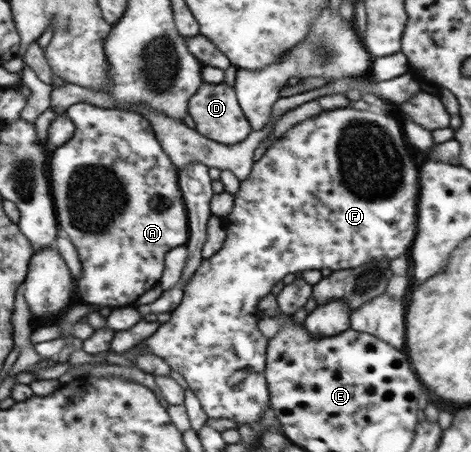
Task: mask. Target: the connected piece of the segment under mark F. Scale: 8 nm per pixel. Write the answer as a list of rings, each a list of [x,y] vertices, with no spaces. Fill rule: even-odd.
[[[350,107],[339,108],[331,111],[323,111],[319,113],[319,115],[315,115],[311,117],[311,119],[305,119],[305,121],[301,121],[301,123],[297,123],[295,127],[291,127],[289,131],[285,131],[285,135],[283,137],[279,137],[279,139],[275,140],[271,143],[270,148],[263,154],[263,156],[256,162],[254,162],[251,173],[247,176],[247,179],[244,179],[240,183],[240,188],[238,192],[235,194],[235,201],[233,204],[233,209],[225,216],[225,233],[226,239],[221,246],[221,249],[215,255],[209,257],[209,259],[203,259],[197,271],[191,276],[188,284],[184,287],[184,294],[181,300],[181,304],[173,311],[171,314],[171,321],[167,321],[167,323],[163,323],[157,331],[155,331],[155,335],[151,335],[151,337],[147,337],[143,343],[141,343],[141,351],[139,351],[139,345],[137,347],[133,347],[133,349],[129,349],[129,351],[125,351],[123,353],[123,357],[125,359],[133,359],[133,357],[137,357],[137,355],[145,355],[145,353],[151,353],[151,355],[155,355],[155,357],[161,357],[167,362],[167,365],[170,366],[170,369],[173,371],[177,371],[177,373],[181,374],[185,380],[187,381],[191,391],[199,398],[200,404],[203,406],[203,410],[207,414],[209,418],[227,418],[233,419],[237,422],[237,425],[243,425],[243,423],[249,423],[250,425],[256,426],[259,421],[259,418],[263,418],[263,414],[267,411],[267,406],[270,405],[270,389],[269,389],[269,381],[266,379],[266,362],[269,361],[267,358],[267,343],[270,343],[269,339],[265,337],[265,335],[261,335],[259,333],[259,327],[257,327],[257,323],[259,323],[260,319],[257,317],[253,317],[258,309],[259,300],[263,299],[266,295],[271,293],[271,287],[275,285],[275,283],[279,283],[282,281],[282,278],[285,275],[289,275],[289,273],[299,273],[303,271],[309,271],[311,269],[331,269],[332,272],[341,271],[341,270],[351,270],[353,268],[362,266],[364,263],[370,262],[371,260],[386,260],[390,261],[392,259],[398,258],[399,255],[403,255],[403,253],[409,253],[409,247],[411,247],[411,243],[414,243],[414,239],[417,237],[418,233],[418,202],[421,200],[421,194],[419,193],[419,180],[421,179],[421,174],[417,171],[417,165],[413,163],[413,159],[411,159],[411,155],[409,155],[409,151],[407,151],[407,145],[405,145],[405,141],[403,141],[403,135],[401,135],[401,127],[399,127],[399,123],[395,121],[395,112],[390,109],[382,108],[376,111],[367,111],[361,109],[354,109]]]

